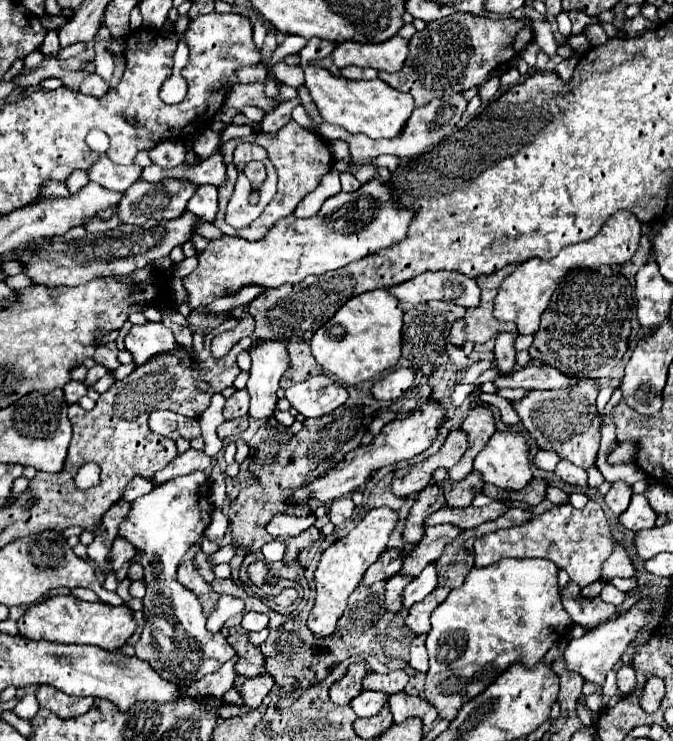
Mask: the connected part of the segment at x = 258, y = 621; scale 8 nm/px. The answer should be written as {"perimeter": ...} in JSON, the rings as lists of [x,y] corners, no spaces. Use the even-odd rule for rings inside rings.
{"perimeter":[[[247,612],[243,616],[243,622],[241,626],[247,630],[247,632],[257,632],[257,630],[263,630],[267,628],[269,624],[269,618],[265,614],[259,614],[259,612]]]}

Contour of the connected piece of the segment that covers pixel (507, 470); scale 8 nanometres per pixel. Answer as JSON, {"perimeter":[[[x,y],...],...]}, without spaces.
{"perimeter":[[[503,430],[503,432],[493,434],[489,444],[475,458],[473,466],[475,466],[475,470],[481,472],[483,482],[495,484],[497,488],[503,488],[503,490],[521,490],[533,478],[529,452],[531,452],[531,448],[527,444],[525,434],[521,434],[517,430]]]}

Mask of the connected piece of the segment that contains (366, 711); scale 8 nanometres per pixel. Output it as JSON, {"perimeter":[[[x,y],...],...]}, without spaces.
{"perimeter":[[[363,690],[359,696],[355,696],[353,700],[351,700],[351,708],[353,708],[353,712],[357,714],[357,716],[375,716],[383,706],[385,706],[385,702],[387,702],[387,694],[383,694],[383,692],[373,692],[373,690]]]}

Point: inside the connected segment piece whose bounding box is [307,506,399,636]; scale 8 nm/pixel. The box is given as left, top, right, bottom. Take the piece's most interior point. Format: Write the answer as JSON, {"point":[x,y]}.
{"point":[342,566]}

